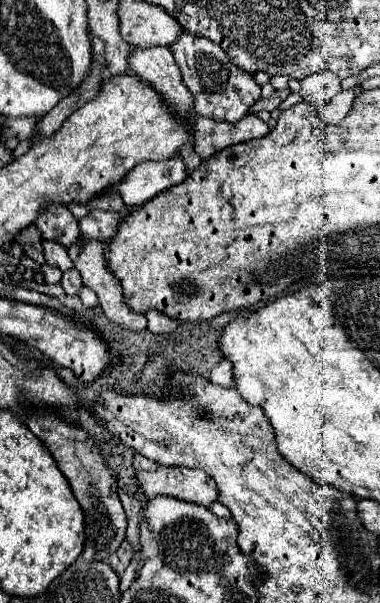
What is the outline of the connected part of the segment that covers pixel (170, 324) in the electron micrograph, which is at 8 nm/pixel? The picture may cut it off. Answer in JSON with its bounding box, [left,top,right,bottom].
[146,312,178,334]

